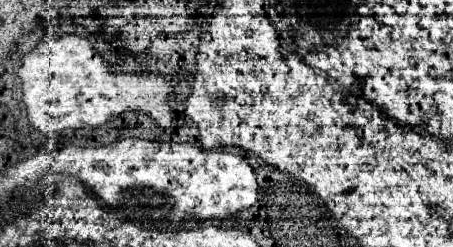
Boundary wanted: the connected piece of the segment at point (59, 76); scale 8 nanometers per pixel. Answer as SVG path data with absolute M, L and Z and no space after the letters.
M65 34L61 38L45 38L41 46L23 56L17 76L23 84L23 102L27 106L29 124L43 132L61 132L65 128L101 126L111 116L125 110L143 110L161 126L169 126L175 110L167 104L167 96L175 82L163 80L159 74L119 74L101 62L93 46L79 36Z

